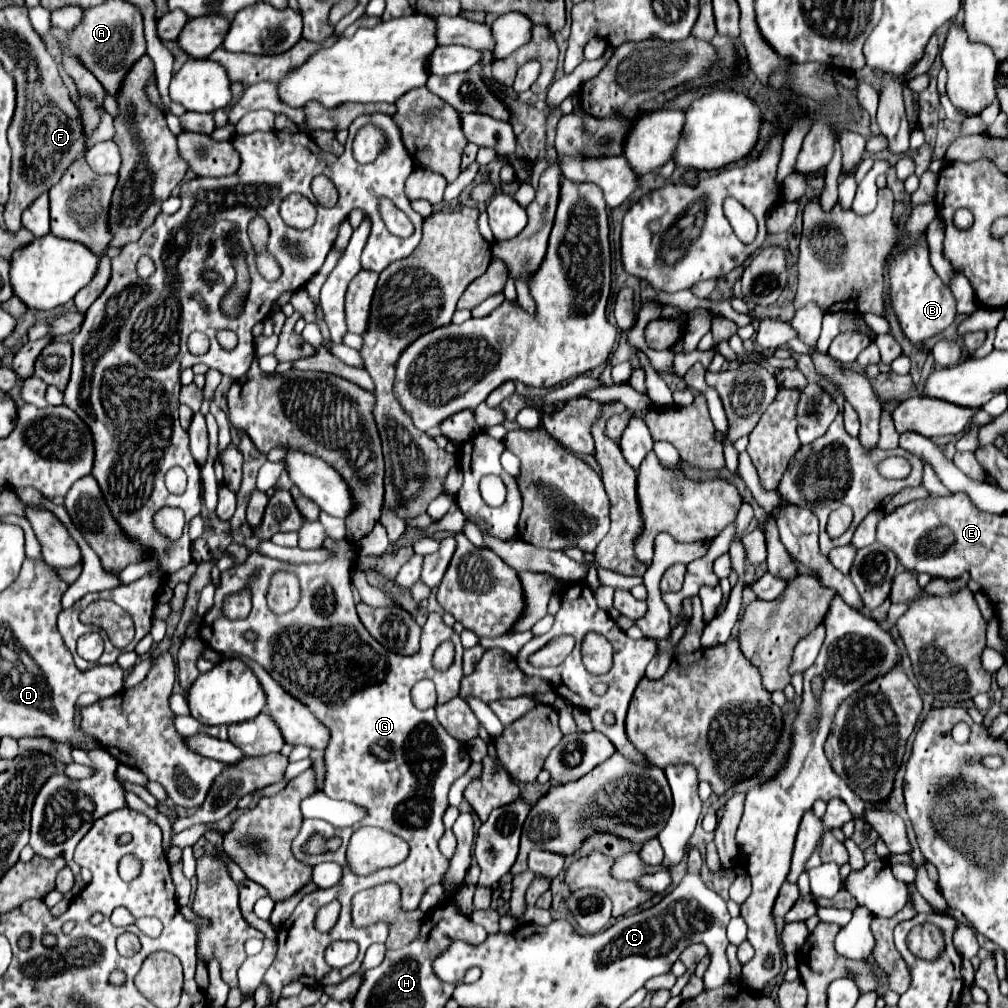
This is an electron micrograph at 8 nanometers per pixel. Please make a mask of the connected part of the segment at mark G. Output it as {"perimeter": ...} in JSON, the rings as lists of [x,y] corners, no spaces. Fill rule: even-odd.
{"perimeter":[[[325,538],[323,548],[339,554],[337,560],[325,564],[289,564],[275,560],[253,550],[249,558],[231,570],[221,572],[219,586],[215,590],[213,604],[213,630],[209,646],[225,656],[241,654],[259,662],[289,694],[299,698],[311,708],[311,712],[331,728],[331,742],[325,748],[327,778],[323,792],[333,800],[347,800],[369,808],[369,818],[351,828],[333,828],[325,820],[303,820],[301,832],[293,840],[293,854],[305,864],[319,864],[325,860],[343,866],[343,880],[327,890],[315,890],[305,894],[297,904],[291,918],[287,918],[277,932],[277,956],[269,972],[265,972],[263,982],[269,988],[269,1002],[277,1004],[283,986],[293,980],[305,986],[329,986],[345,980],[349,974],[359,970],[365,950],[375,942],[385,942],[389,926],[385,922],[357,928],[351,924],[351,898],[377,884],[395,882],[401,888],[401,910],[409,912],[419,906],[423,892],[441,880],[449,866],[449,860],[439,852],[437,842],[443,836],[443,814],[447,810],[449,786],[469,768],[471,756],[457,738],[453,738],[437,720],[435,708],[417,710],[411,702],[411,688],[423,678],[431,678],[437,686],[437,704],[443,704],[459,694],[459,684],[463,678],[461,670],[461,640],[459,634],[445,626],[441,614],[429,612],[427,622],[422,627],[420,649],[413,656],[397,656],[387,652],[361,624],[355,602],[351,594],[351,558],[355,548],[347,542],[333,542]],[[291,572],[299,578],[301,600],[287,614],[275,614],[267,606],[267,590],[273,574]],[[251,574],[257,578],[251,584],[253,610],[245,620],[227,620],[221,614],[221,602],[227,594],[239,592]],[[245,630],[255,630],[259,634],[257,642],[247,642],[243,638]],[[451,640],[455,644],[455,660],[447,672],[437,672],[431,666],[431,656],[435,648]],[[361,826],[377,826],[387,830],[409,844],[409,856],[389,868],[379,868],[369,876],[355,876],[347,864],[347,842],[351,834]],[[313,834],[325,834],[327,838],[339,836],[343,840],[341,848],[335,852],[323,852],[321,856],[305,856],[305,840]],[[331,900],[341,902],[341,912],[337,924],[329,932],[319,932],[315,928],[315,914],[321,906]],[[333,940],[355,940],[359,944],[359,956],[353,964],[345,968],[331,968],[323,954]]]}

